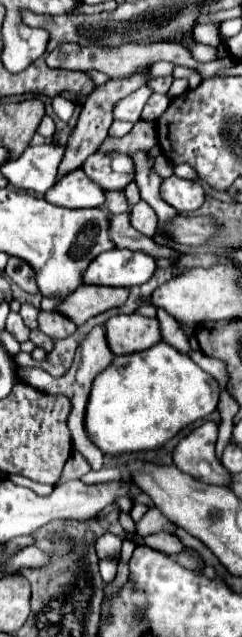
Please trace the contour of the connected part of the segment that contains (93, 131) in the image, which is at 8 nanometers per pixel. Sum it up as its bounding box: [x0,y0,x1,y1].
[58,71,148,181]

